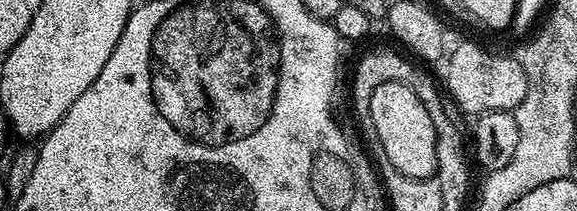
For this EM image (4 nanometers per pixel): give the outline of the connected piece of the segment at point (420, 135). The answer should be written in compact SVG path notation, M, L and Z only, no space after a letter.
M382 83L371 95L367 116L373 120L373 129L377 132L380 152L391 159L391 164L403 175L411 175L411 179L427 179L437 171L435 159L435 123L431 123L431 115L415 91L403 83Z

